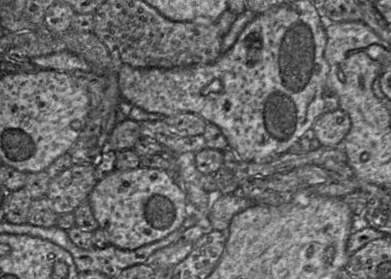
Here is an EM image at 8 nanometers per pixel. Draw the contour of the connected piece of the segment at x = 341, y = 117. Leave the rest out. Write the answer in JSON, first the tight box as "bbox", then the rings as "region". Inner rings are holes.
{"bbox":[311,108,351,147],"region":[[[338,108],[325,111],[314,123],[311,130],[323,147],[342,146],[342,141],[351,128],[349,115]]]}

